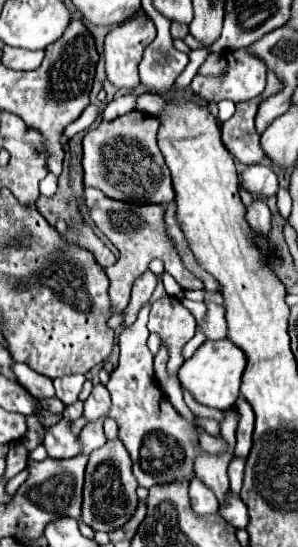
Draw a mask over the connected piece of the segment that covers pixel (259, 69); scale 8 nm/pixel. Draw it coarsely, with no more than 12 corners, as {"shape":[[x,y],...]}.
{"shape":[[245,47],[225,57],[227,73],[197,75],[191,91],[209,103],[261,95],[265,61]]}

